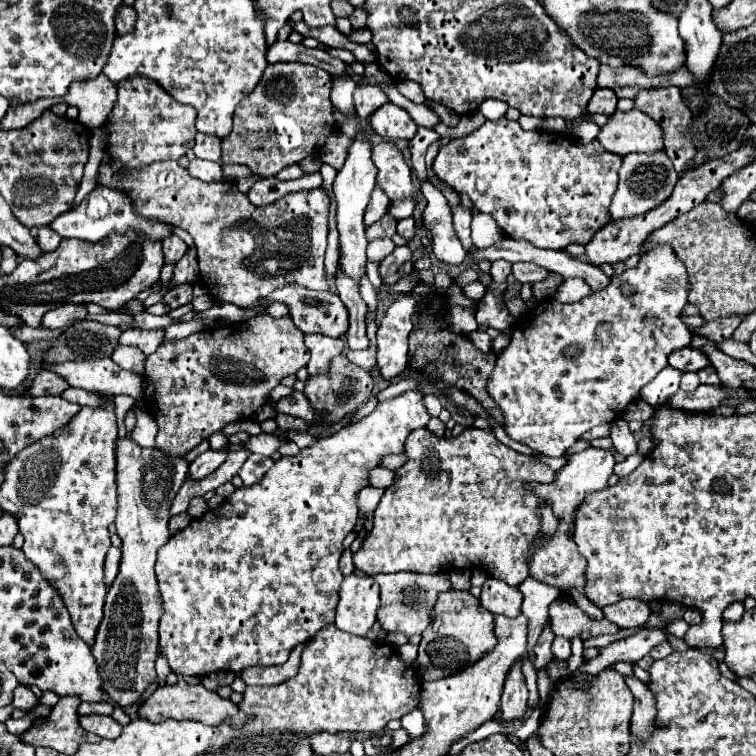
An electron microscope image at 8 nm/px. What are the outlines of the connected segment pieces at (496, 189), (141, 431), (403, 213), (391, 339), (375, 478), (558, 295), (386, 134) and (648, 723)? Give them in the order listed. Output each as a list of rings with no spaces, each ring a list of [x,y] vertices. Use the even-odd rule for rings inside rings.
[[[507,117],[497,123],[485,121],[467,137],[443,145],[433,161],[433,171],[447,181],[459,195],[469,195],[475,209],[493,215],[503,233],[511,239],[523,239],[539,249],[565,249],[569,243],[589,243],[591,235],[609,223],[609,203],[617,189],[617,177],[623,157],[603,151],[597,141],[587,145],[565,133],[525,131]]]
[[[137,410],[136,426],[130,433],[130,438],[141,447],[155,448],[155,437],[158,424],[150,412]]]
[[[403,199],[403,201],[393,201],[389,205],[389,215],[393,215],[397,221],[399,219],[405,219],[405,217],[411,217],[415,211],[415,201],[411,199]]]
[[[399,297],[385,313],[377,329],[377,367],[385,379],[399,375],[407,367],[407,339],[413,331],[411,315],[415,297]]]
[[[381,469],[381,473],[371,473],[369,475],[369,485],[371,487],[389,487],[393,483],[393,471]]]
[[[567,279],[555,291],[555,301],[559,303],[575,303],[591,293],[591,287],[583,279]]]
[[[385,103],[383,107],[379,107],[371,117],[369,117],[369,125],[373,127],[373,131],[387,139],[387,141],[397,141],[397,139],[413,139],[417,125],[413,123],[413,119],[409,117],[409,113],[393,103]]]
[[[637,677],[625,679],[631,693],[635,695],[635,707],[631,717],[631,735],[633,739],[647,739],[651,731],[655,731],[655,697],[651,695],[649,687],[641,683]]]

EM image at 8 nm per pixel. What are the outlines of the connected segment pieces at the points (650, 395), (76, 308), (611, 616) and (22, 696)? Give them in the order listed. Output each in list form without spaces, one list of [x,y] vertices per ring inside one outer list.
[[[665,367],[663,371],[659,371],[659,375],[651,383],[647,383],[641,389],[641,399],[645,399],[653,407],[659,407],[671,395],[677,393],[679,381],[681,381],[681,371],[675,371],[673,367]]]
[[[65,303],[63,307],[57,307],[53,311],[47,311],[43,317],[43,327],[49,329],[63,329],[73,325],[75,321],[83,321],[87,317],[87,307],[79,303]]]
[[[625,599],[625,601],[603,607],[603,613],[611,623],[619,625],[621,629],[629,629],[629,627],[643,625],[647,621],[649,605],[637,599]]]
[[[25,685],[15,687],[15,691],[13,691],[13,705],[15,705],[15,709],[31,709],[37,701],[39,699],[33,695],[33,691],[29,687],[25,687]]]

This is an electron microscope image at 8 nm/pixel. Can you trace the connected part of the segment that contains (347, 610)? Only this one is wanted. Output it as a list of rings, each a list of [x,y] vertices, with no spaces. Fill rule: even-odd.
[[[347,575],[341,583],[341,591],[339,591],[341,599],[339,599],[339,605],[337,605],[337,619],[335,619],[335,625],[341,629],[341,631],[347,631],[347,633],[353,633],[353,635],[359,635],[359,637],[365,637],[371,627],[375,625],[377,621],[377,609],[379,609],[379,585],[369,577],[369,575]]]

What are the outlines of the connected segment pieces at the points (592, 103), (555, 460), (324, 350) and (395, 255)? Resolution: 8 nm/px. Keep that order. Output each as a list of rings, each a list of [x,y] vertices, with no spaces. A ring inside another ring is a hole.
[[[597,89],[593,97],[589,99],[587,113],[603,113],[603,115],[613,115],[617,105],[617,97],[611,89]]]
[[[539,454],[534,456],[534,458],[546,464],[555,472],[557,472],[559,469],[561,469],[561,467],[565,466],[565,463],[567,463],[567,458],[565,455],[561,457],[547,457],[543,454]]]
[[[305,335],[305,345],[311,351],[311,361],[307,365],[309,375],[327,373],[331,359],[343,353],[343,341],[331,339],[327,335]]]
[[[403,245],[403,247],[395,247],[395,251],[391,253],[391,259],[393,259],[391,267],[397,269],[397,267],[403,265],[405,261],[411,261],[411,259],[413,259],[413,251],[411,251],[407,245]]]

